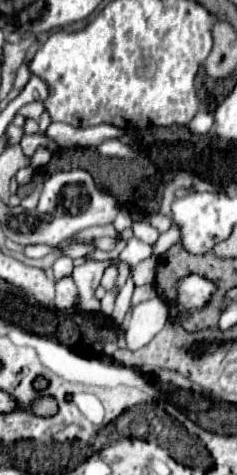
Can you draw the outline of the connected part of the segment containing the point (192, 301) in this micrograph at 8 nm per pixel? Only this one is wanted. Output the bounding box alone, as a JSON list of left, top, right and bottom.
[171,275,215,315]

